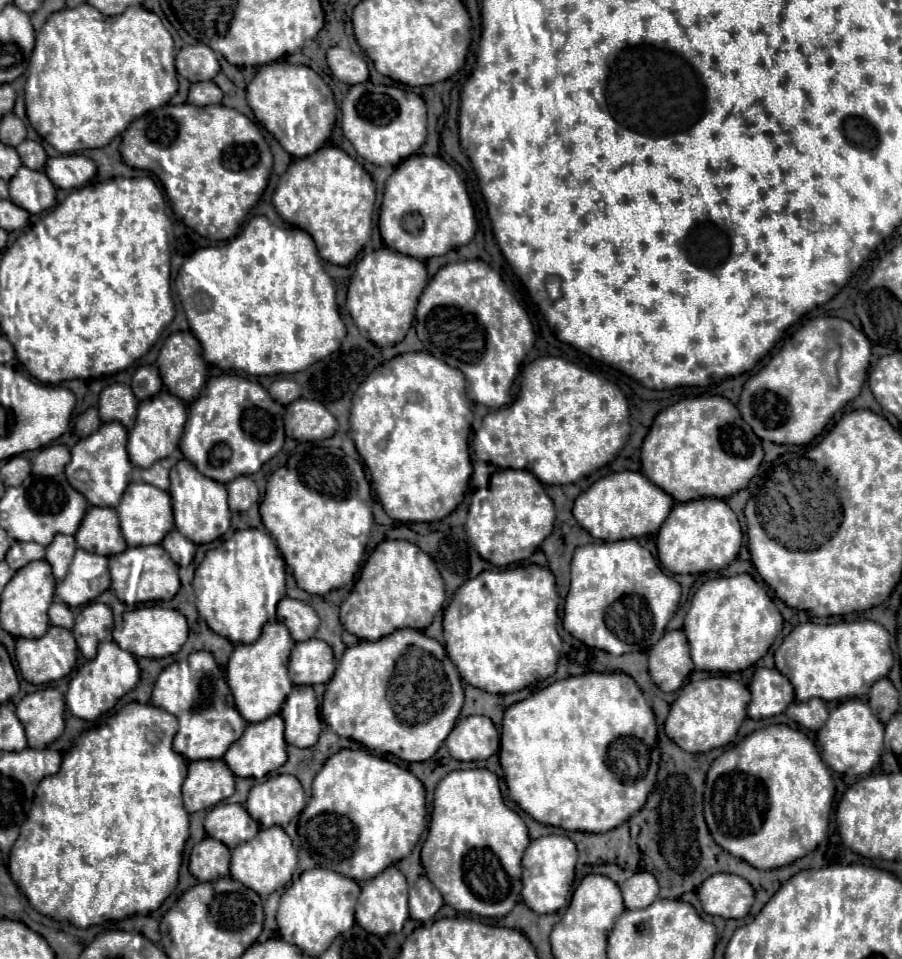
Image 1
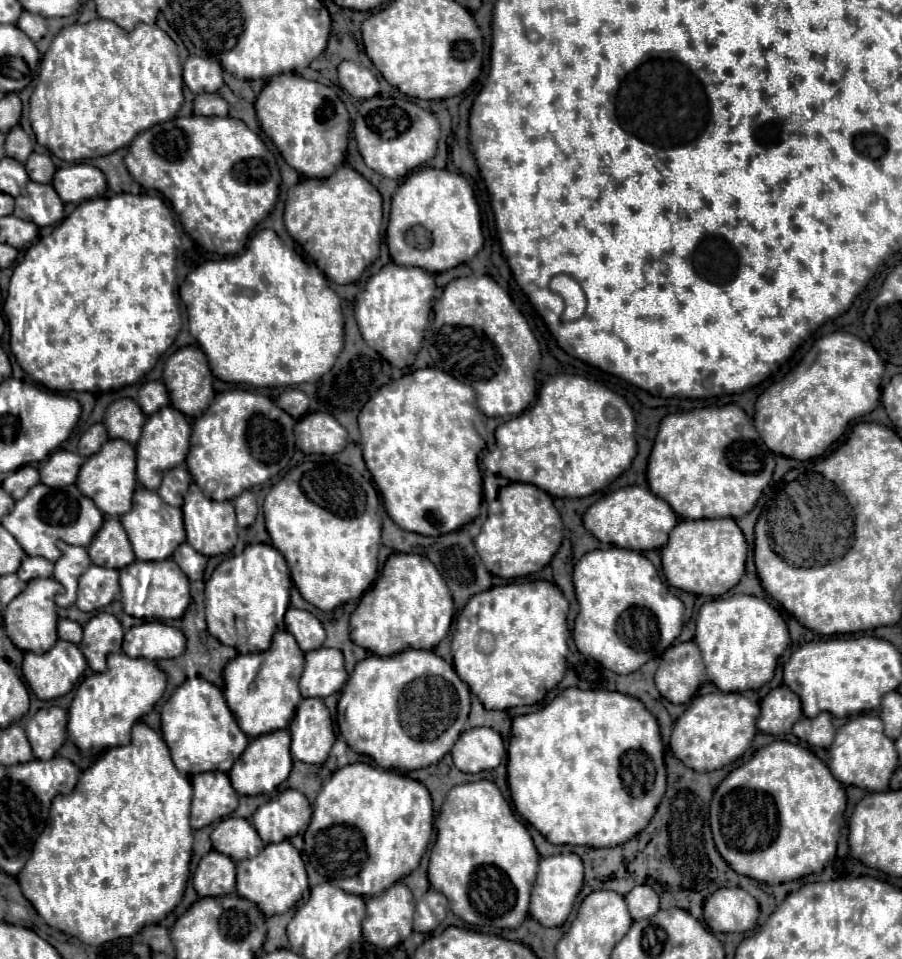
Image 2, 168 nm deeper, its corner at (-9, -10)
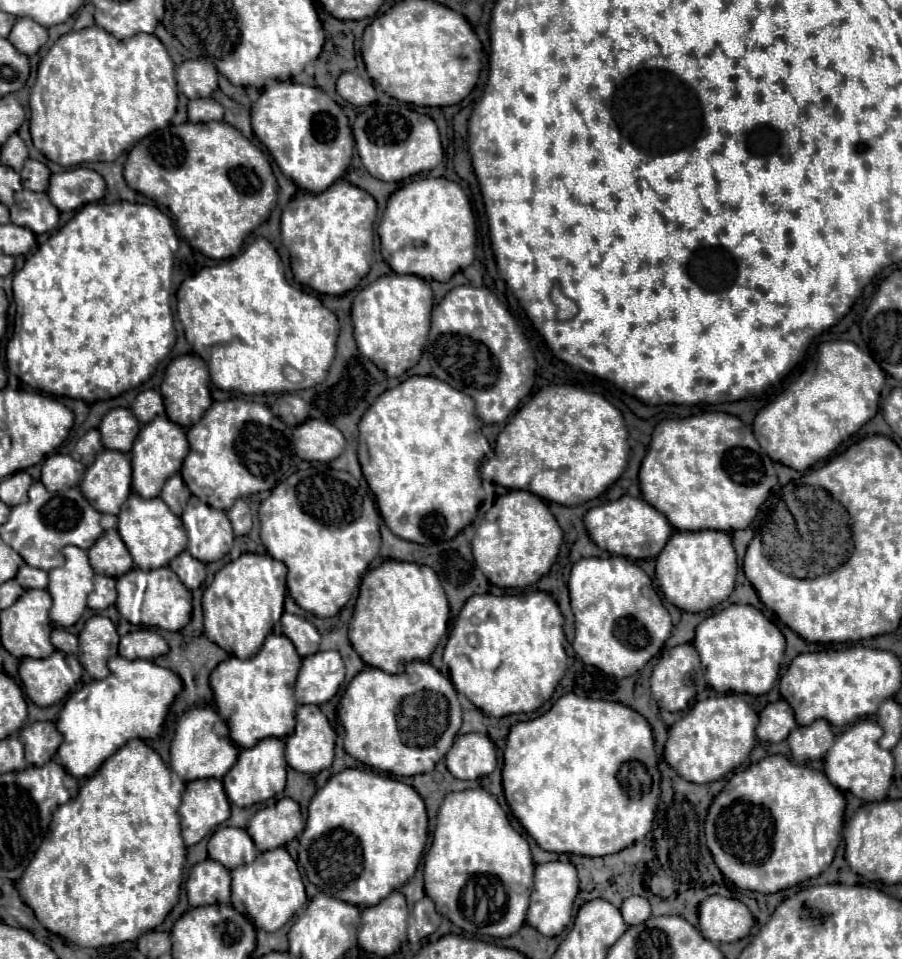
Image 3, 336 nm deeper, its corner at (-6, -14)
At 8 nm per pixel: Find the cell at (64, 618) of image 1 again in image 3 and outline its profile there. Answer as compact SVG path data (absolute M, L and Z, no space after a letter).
M54 629L52 631L52 643L58 651L64 651L64 653L76 653L78 651L78 637L66 629Z

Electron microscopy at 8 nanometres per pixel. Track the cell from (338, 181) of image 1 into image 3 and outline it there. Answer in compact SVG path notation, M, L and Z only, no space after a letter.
M346 179L318 195L298 191L282 213L282 243L290 251L294 279L326 295L352 291L370 271L374 219L376 199Z

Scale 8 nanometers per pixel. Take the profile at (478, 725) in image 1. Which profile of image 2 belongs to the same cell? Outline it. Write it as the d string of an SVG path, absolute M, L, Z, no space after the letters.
M475 727L461 733L451 749L453 763L463 773L479 773L499 767L505 745L497 731L487 727Z

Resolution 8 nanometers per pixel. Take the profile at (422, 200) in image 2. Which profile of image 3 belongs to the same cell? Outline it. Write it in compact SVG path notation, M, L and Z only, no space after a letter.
M422 177L410 181L408 185L400 187L390 199L384 211L382 223L378 227L378 235L382 241L382 257L392 267L394 273L410 273L418 275L426 281L448 281L456 271L468 267L475 260L476 223L470 201L464 189L448 181L444 177Z

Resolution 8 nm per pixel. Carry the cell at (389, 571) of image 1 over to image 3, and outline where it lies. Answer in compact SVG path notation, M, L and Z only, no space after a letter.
M388 559L362 579L360 597L348 625L348 637L366 665L402 673L410 661L428 661L448 629L450 607L444 587L426 565Z

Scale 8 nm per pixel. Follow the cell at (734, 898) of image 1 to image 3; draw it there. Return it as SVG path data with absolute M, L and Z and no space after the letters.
M712 895L700 905L700 931L710 941L738 941L750 933L752 925L752 913L738 899Z

